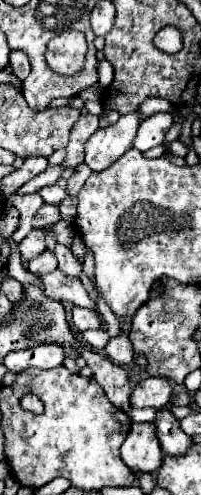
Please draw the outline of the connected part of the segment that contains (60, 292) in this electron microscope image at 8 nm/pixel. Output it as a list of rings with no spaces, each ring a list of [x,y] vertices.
[[[58,268],[48,274],[36,276],[43,281],[46,296],[52,296],[54,300],[60,300],[60,302],[72,302],[82,308],[96,308],[96,304],[90,300],[88,292],[84,290],[84,286],[78,278],[68,276]]]

